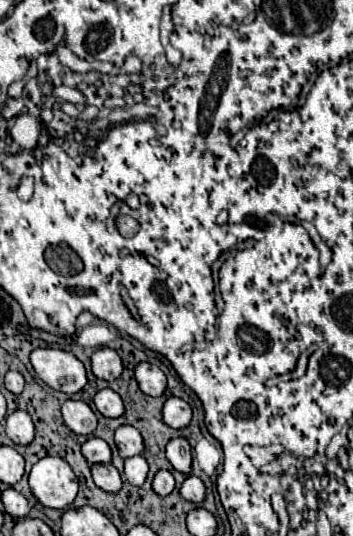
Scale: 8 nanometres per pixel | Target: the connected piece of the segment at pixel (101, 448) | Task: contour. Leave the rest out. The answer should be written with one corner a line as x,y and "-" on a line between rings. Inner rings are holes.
90,437
84,445
82,445
82,455
86,457
86,461
90,465
98,465
98,463
110,463
112,461
112,451
108,447
108,443
100,437

